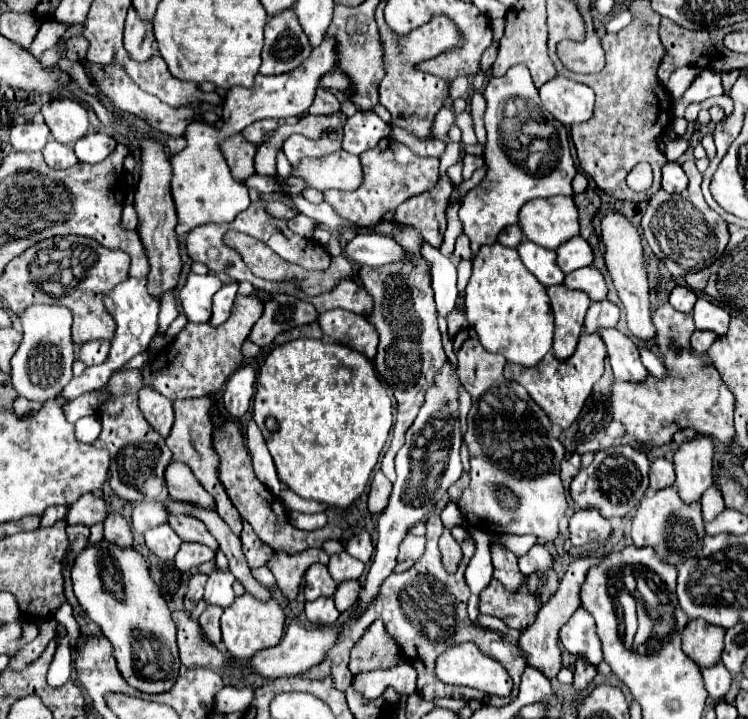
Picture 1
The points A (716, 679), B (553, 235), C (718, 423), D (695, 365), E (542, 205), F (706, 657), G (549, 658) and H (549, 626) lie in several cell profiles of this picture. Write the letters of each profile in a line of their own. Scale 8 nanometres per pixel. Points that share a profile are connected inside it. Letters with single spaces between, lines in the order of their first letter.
A
B E
C D
F
G H

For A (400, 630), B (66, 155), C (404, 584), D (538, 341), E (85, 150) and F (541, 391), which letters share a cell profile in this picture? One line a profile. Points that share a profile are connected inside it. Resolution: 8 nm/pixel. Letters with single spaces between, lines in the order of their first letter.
A C
B
D
E
F

